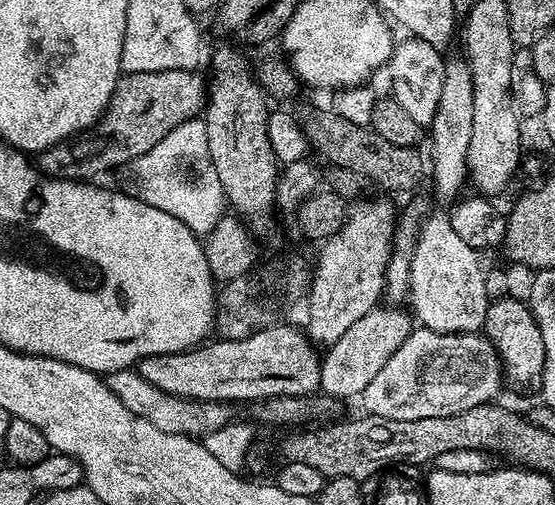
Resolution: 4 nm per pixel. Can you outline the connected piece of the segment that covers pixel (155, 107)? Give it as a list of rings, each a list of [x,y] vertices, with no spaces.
[[[194,69],[131,71],[119,76],[109,105],[95,126],[93,139],[72,144],[58,144],[39,152],[36,166],[50,178],[88,181],[106,169],[128,165],[152,149],[176,125],[193,119],[205,108],[208,83]]]

